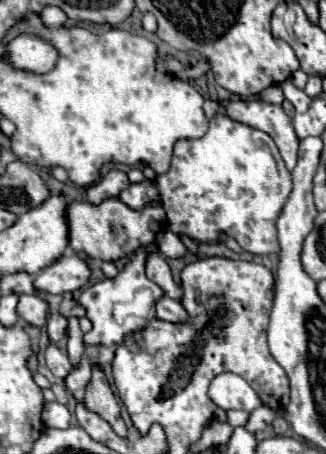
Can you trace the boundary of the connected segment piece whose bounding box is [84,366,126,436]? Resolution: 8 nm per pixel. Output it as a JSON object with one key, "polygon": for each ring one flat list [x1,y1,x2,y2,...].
{"polygon":[[98,366,92,368,92,378,86,386,84,404,88,410,92,410,92,412,100,414,104,420,108,420,118,436,126,436,126,424,120,416,118,400,106,380,106,374]]}

